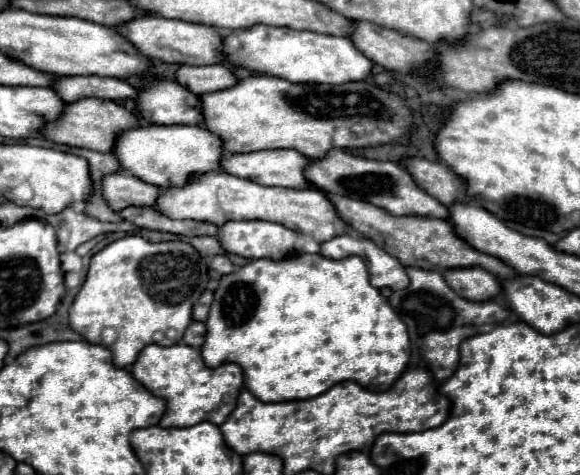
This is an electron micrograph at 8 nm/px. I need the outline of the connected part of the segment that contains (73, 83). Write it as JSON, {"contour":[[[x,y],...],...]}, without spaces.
{"contour":[[[59,77],[59,83],[53,87],[67,103],[75,103],[79,99],[95,97],[95,99],[137,99],[139,91],[121,81],[121,79],[109,79],[109,77]]]}

